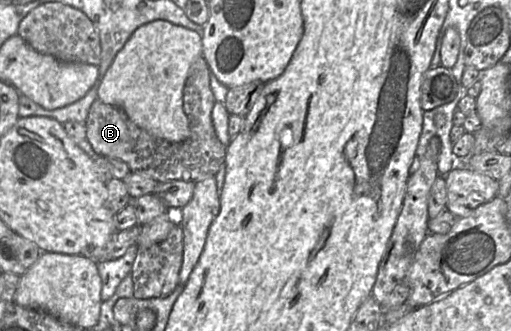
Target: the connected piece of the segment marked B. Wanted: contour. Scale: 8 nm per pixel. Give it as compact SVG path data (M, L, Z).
M200 56L191 64L183 89L183 109L190 128L190 135L185 141L172 143L157 138L133 123L123 110L99 99L91 105L84 123L86 140L97 155L119 159L128 165L131 172L158 183L172 180L199 182L214 177L225 161L227 146L218 139L212 123L211 114L215 103L210 86L210 69Z

